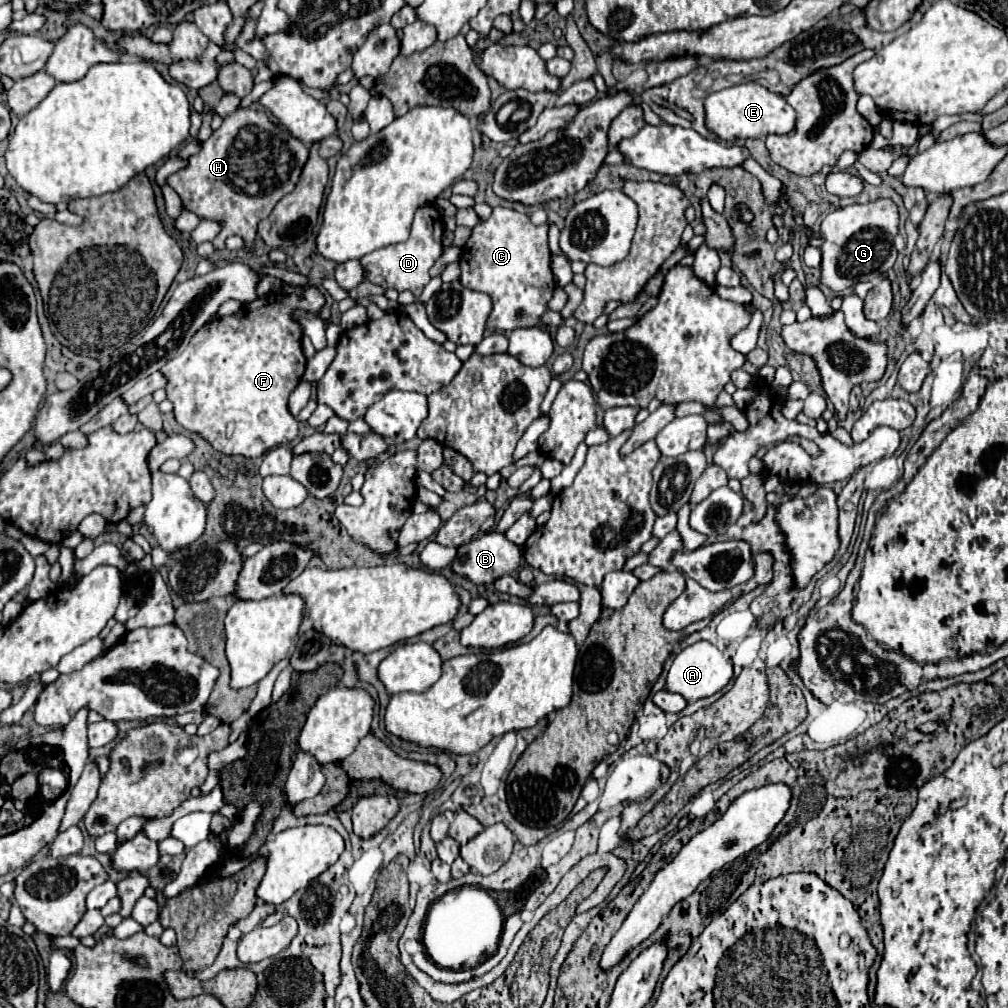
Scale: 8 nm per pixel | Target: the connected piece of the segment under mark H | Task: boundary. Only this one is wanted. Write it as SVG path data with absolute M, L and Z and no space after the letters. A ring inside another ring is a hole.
M237 109L235 113L223 119L221 127L211 133L211 137L203 143L201 151L189 157L187 167L167 177L167 185L181 197L183 207L187 211L195 213L201 219L221 221L223 229L213 239L215 251L225 249L225 241L231 235L241 235L245 239L245 247L249 247L255 241L257 223L273 211L279 199L283 199L287 193L295 189L307 159L309 159L309 149L299 139L295 139L281 123L273 123L265 111Z

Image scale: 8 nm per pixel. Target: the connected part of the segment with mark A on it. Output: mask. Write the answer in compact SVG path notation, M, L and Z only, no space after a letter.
M699 641L687 649L683 649L671 669L669 669L669 675L667 675L667 691L671 693L679 693L681 697L685 697L687 703L695 703L699 699L705 699L709 695L715 695L717 691L721 691L729 679L733 677L733 661L723 655L713 643L709 641Z

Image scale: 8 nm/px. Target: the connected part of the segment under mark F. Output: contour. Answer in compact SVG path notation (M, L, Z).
M307 285L301 293L271 293L267 297L257 297L255 301L243 305L235 315L213 319L203 325L191 337L187 349L161 369L167 379L167 399L175 405L175 419L187 431L199 433L225 455L243 455L257 459L271 447L287 445L293 441L297 437L299 421L289 413L287 399L299 385L307 363L301 345L303 325L293 315L295 311L303 309L319 317L323 305L323 293L315 285Z

